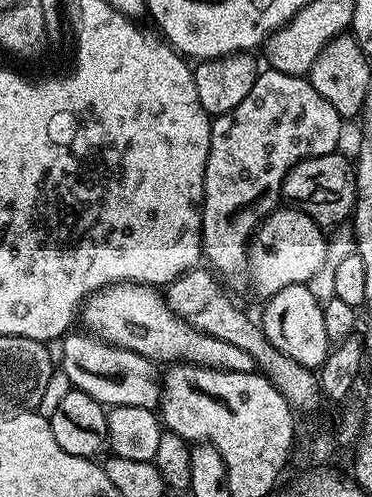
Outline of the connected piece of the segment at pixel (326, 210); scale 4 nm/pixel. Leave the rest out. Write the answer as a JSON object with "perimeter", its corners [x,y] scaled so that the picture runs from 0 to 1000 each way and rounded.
{"perimeter":[[[906,304],[825,316],[804,324],[774,346],[763,362],[758,396],[777,414],[809,421],[833,441],[844,441],[863,457],[914,453],[946,435],[946,419],[957,412],[957,344],[944,322],[935,324]]]}

